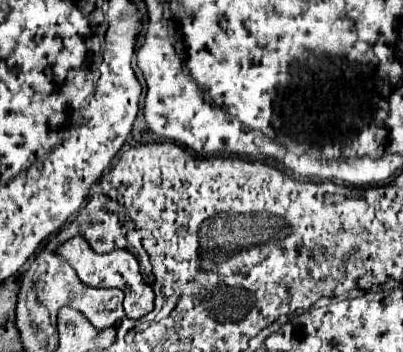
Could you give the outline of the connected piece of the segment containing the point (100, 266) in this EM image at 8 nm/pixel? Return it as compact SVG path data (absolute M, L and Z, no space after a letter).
M72 237L66 243L62 243L56 253L72 265L78 277L86 285L101 288L114 287L124 291L123 307L128 318L136 320L152 311L154 291L150 285L146 285L146 281L142 281L138 261L130 251L114 251L114 253L106 253L106 255L94 255L94 249L90 249L90 245L84 237Z

